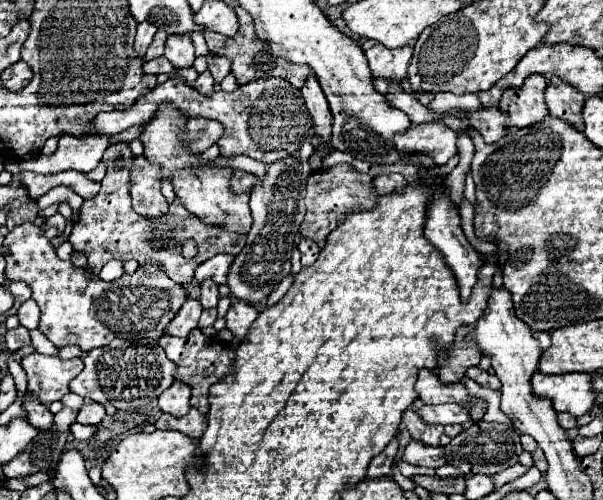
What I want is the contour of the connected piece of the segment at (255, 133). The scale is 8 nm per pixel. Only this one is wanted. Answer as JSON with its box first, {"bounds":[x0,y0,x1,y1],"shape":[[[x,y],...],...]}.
{"bounds":[88,78,314,164],"shape":[[[170,78],[164,84],[158,84],[140,100],[136,100],[134,106],[128,110],[100,112],[100,116],[96,116],[96,120],[90,122],[88,134],[112,138],[128,130],[130,126],[148,124],[156,116],[162,104],[172,104],[188,118],[206,118],[206,120],[220,122],[224,126],[224,134],[218,140],[222,156],[244,154],[264,164],[272,164],[276,160],[284,160],[296,154],[302,142],[306,140],[306,136],[312,134],[312,126],[314,126],[300,90],[294,88],[284,78],[260,78],[244,86],[238,86],[232,92],[224,92],[224,90],[212,92],[212,96],[200,94],[196,88],[188,86],[182,78]]]}

